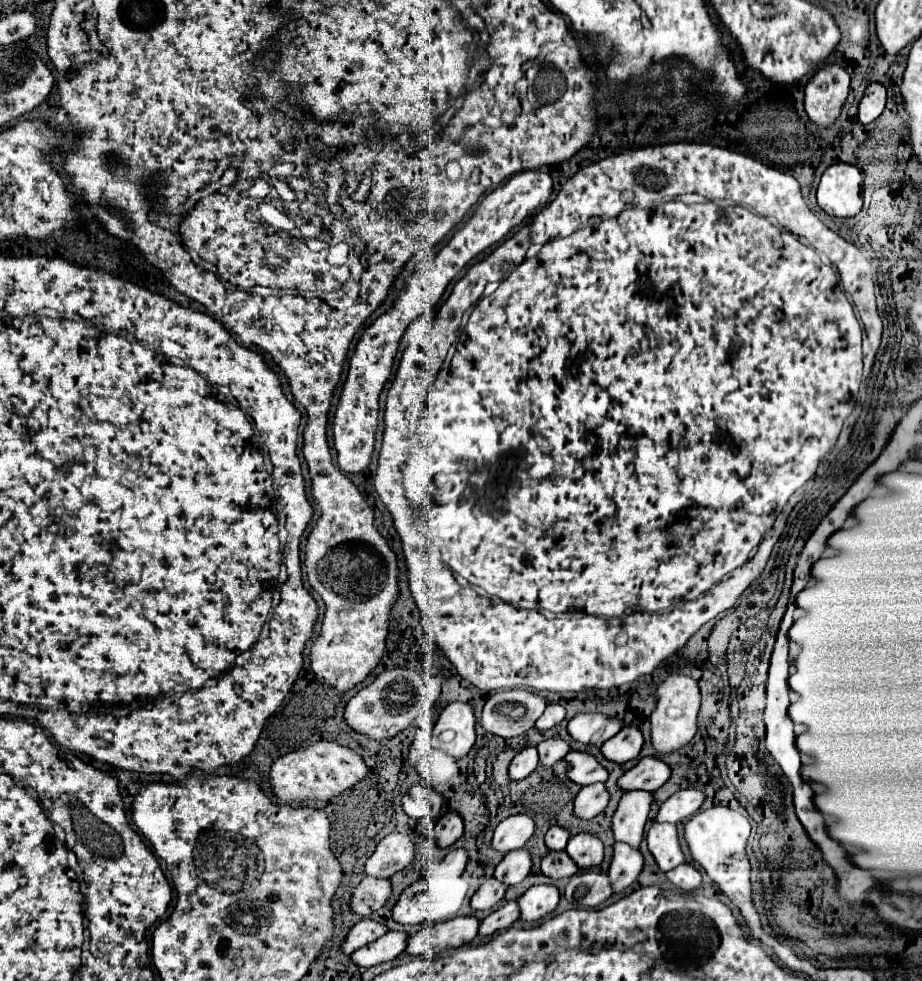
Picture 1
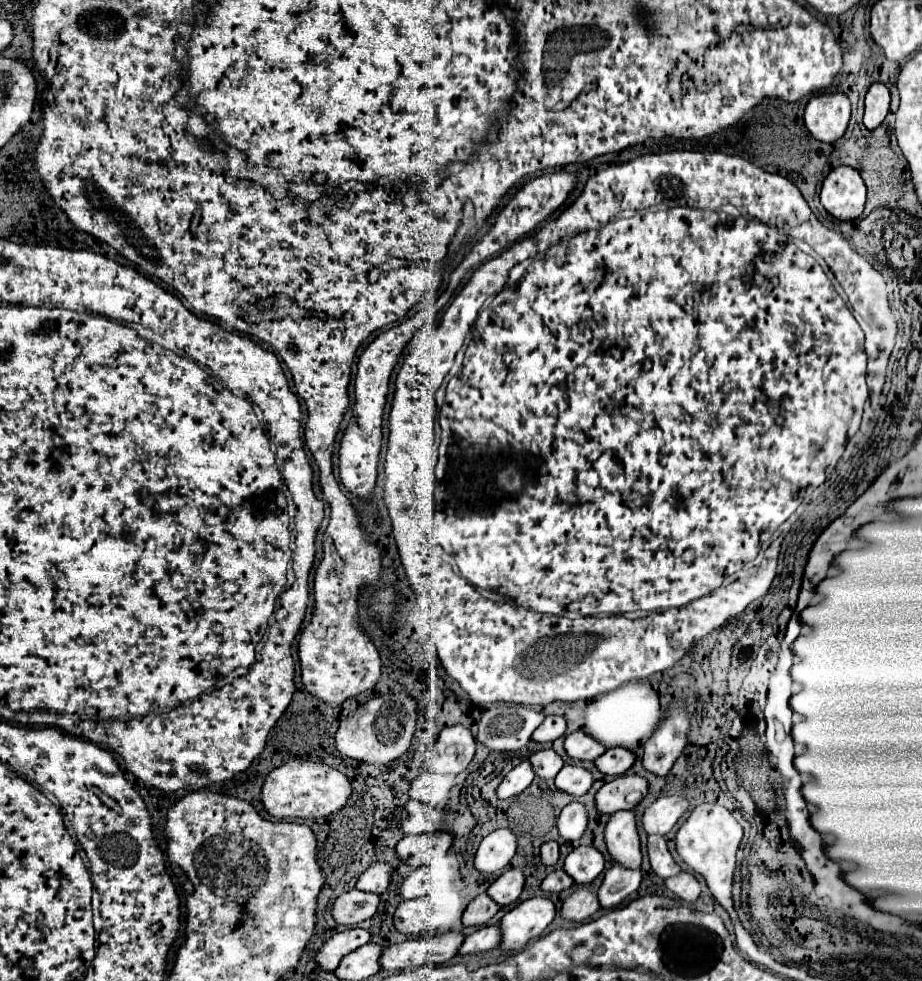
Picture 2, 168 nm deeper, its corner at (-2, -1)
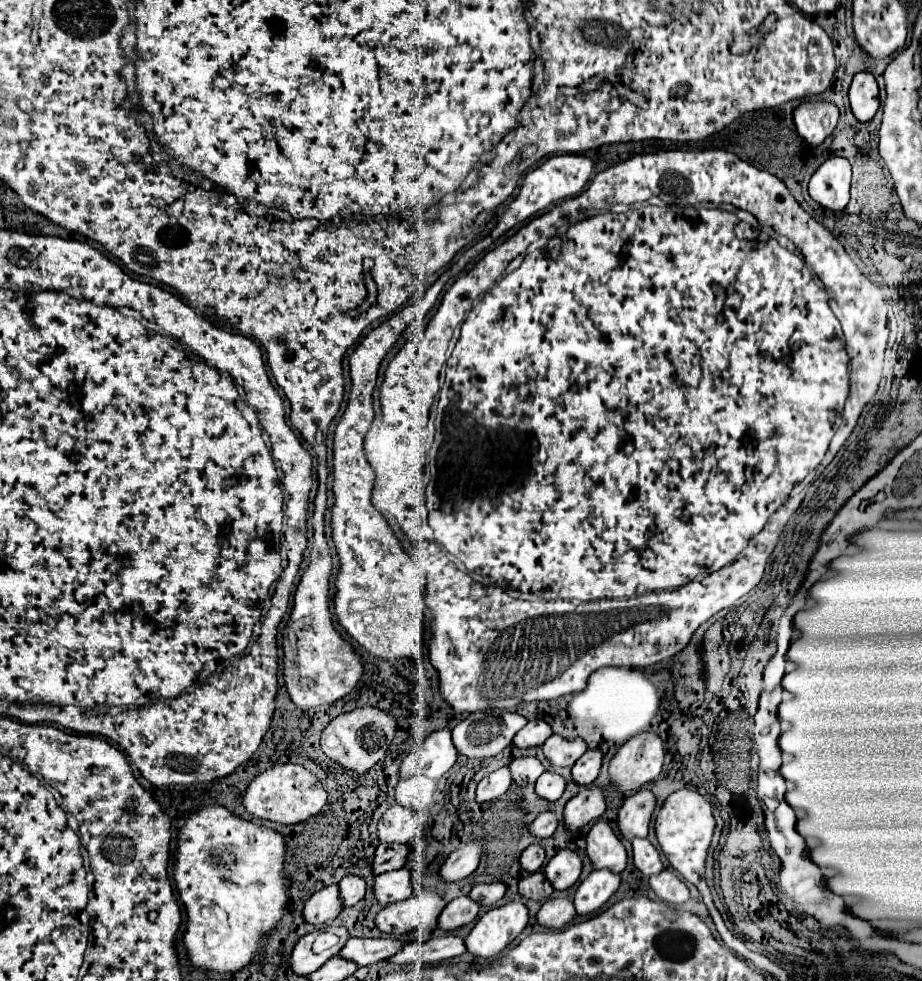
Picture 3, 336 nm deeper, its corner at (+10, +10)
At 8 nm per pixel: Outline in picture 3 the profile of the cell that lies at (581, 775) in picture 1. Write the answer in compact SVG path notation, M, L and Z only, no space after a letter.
M545 771L539 777L539 781L535 783L535 793L539 793L539 797L543 797L547 801L557 801L563 795L565 785L567 785L567 781L559 773Z

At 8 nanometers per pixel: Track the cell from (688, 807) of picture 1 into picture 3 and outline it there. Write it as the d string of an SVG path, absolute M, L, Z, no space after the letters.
M639 789L619 809L617 825L621 833L631 841L633 837L647 837L649 823L657 805L657 797L649 789Z

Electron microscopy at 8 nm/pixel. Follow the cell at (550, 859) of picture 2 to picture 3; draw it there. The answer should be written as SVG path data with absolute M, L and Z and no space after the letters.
M533 843L521 853L521 867L529 873L539 871L543 865L543 859L545 859L545 849L539 843Z

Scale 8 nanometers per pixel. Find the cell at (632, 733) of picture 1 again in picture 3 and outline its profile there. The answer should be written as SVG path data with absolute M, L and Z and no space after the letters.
M587 749L573 765L571 773L573 773L573 779L579 783L579 785L591 785L597 775L599 775L599 769L603 765L603 751L601 749Z

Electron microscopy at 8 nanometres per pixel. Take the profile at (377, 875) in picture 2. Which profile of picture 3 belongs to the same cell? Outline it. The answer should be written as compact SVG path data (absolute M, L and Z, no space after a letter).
M345 875L339 881L339 889L341 889L341 899L345 901L345 907L349 907L349 905L355 905L359 899L363 899L367 885L365 885L365 879L359 875Z

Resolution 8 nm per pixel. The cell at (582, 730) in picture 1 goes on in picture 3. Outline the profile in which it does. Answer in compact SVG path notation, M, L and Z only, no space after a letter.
M551 735L543 743L545 757L557 767L573 767L575 759L587 751L587 743L583 739L565 739L561 735Z

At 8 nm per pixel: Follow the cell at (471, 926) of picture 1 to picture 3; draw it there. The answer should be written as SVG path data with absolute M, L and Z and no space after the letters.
M377 937L377 939L349 939L339 951L341 957L355 961L357 965L373 965L385 959L391 959L403 949L403 943L395 937Z

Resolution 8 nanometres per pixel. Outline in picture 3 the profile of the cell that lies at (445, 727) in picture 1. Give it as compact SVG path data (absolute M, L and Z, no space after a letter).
M439 729L427 735L421 747L407 755L407 759L401 763L399 775L401 777L427 775L431 779L439 779L453 767L455 761L457 761L457 751L451 741L451 731Z

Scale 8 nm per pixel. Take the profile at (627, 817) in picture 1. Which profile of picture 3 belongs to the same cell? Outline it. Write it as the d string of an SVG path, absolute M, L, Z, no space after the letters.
M607 821L595 823L587 833L587 855L595 869L607 867L621 873L627 865L627 851Z

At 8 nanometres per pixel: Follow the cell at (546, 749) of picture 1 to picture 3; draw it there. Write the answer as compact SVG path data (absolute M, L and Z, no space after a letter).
M525 755L525 757L517 757L511 761L509 765L513 781L519 785L527 785L527 783L535 783L539 779L539 775L545 771L543 763L535 757L535 755Z

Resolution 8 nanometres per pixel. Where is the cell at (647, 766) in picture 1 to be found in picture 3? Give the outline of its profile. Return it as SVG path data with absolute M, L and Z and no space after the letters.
M581 787L579 793L565 805L563 823L569 831L579 831L583 825L597 821L607 809L601 787Z

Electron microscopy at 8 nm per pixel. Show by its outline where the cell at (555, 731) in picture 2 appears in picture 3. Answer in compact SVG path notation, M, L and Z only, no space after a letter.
M533 719L529 721L523 729L517 731L517 735L513 737L513 743L517 747L537 747L537 745L543 745L545 739L551 735L551 725L545 723L545 721L539 721L539 719Z

